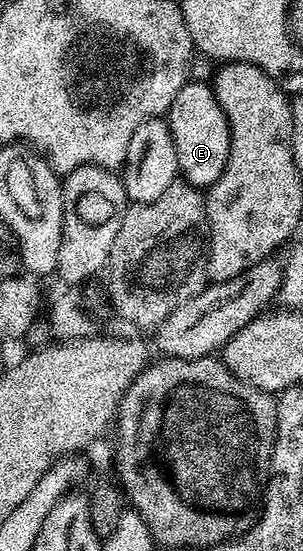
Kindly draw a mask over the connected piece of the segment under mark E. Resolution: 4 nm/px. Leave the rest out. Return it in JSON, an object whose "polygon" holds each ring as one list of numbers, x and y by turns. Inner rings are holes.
{"polygon":[[187,82,175,94,167,119,171,138,175,142,175,158,178,173,186,184,198,190,207,190,223,174,229,157,229,123,208,83]]}

